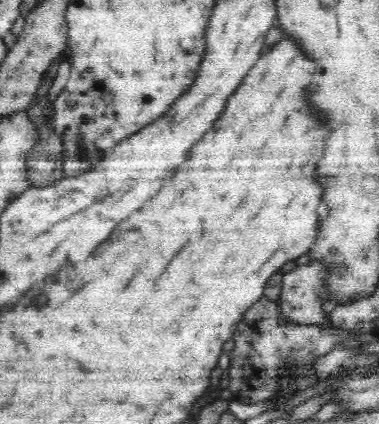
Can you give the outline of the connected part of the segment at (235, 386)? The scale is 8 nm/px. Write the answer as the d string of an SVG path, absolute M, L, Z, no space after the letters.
M262 295L238 321L232 346L229 347L230 387L233 400L244 405L266 402L283 391L281 370L292 368L298 388L315 388L319 383L313 364L318 358L327 355L336 347L343 345L354 349L360 347L360 338L346 338L330 328L322 329L317 325L296 324L286 320L280 312L280 306Z

